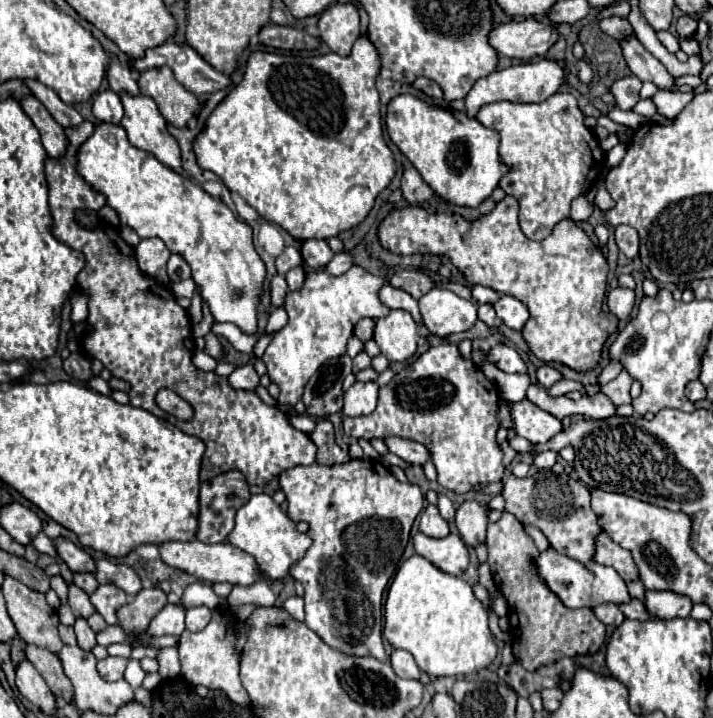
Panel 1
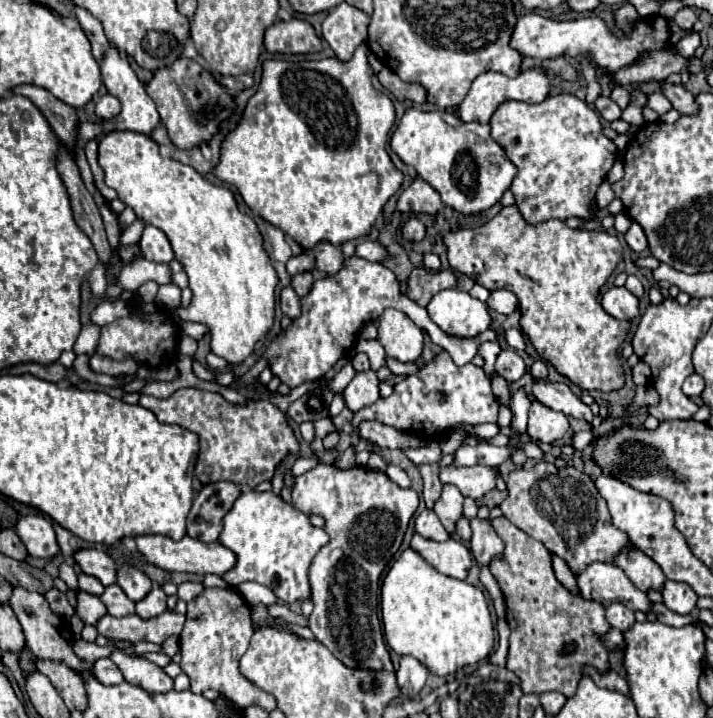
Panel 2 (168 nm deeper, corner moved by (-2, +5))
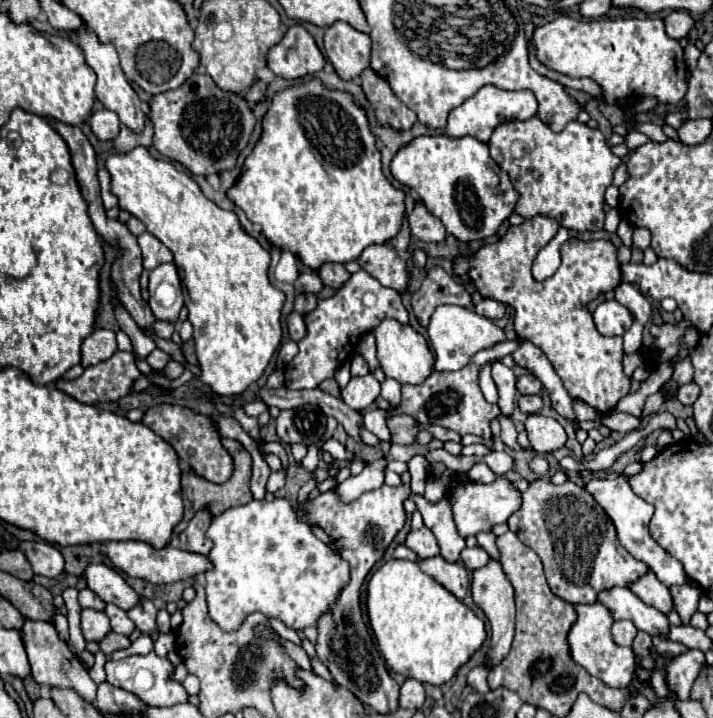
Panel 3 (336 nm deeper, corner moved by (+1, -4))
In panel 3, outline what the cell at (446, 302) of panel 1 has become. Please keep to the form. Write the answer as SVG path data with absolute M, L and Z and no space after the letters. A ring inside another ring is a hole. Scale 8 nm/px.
M442 304L434 310L430 324L428 324L428 336L430 336L432 348L436 350L434 370L438 370L438 372L440 370L460 370L470 362L470 358L478 350L504 342L502 328L498 328L492 320L476 314L474 310L468 310L462 306L450 306L450 304Z

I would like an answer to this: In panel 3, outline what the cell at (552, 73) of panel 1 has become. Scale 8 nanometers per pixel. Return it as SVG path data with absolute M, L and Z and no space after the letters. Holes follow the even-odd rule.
M482 86L472 98L468 98L462 106L454 108L448 116L448 126L444 130L446 136L450 138L460 138L460 136L474 136L480 142L488 142L492 130L506 120L528 120L536 114L538 102L534 98L534 92L530 90L520 90L520 92L508 92L500 90L496 86Z

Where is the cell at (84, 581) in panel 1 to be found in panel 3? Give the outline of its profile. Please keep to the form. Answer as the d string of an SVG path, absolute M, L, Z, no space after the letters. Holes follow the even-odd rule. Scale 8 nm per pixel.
M84 588L84 590L80 590L80 596L78 596L78 600L80 600L80 606L82 608L94 608L94 610L104 610L104 602L90 590L90 588Z

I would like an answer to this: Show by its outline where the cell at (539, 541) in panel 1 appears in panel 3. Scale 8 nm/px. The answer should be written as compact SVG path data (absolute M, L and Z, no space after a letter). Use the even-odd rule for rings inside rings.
M594 602L594 604L576 604L574 608L578 612L578 620L568 634L568 642L570 642L574 662L584 666L592 676L600 678L608 686L626 688L632 682L632 676L634 676L634 670L636 670L634 652L632 652L632 648L618 646L612 640L610 626L612 626L614 620L612 620L608 608L598 604L598 602Z

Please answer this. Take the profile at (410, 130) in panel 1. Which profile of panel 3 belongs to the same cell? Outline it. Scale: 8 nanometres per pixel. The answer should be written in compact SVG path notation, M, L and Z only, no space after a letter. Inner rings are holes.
M418 136L410 144L402 146L392 158L392 164L390 164L392 176L410 188L416 188L424 206L442 220L448 234L454 234L458 240L464 240L464 242L492 236L498 230L498 226L512 214L514 204L518 200L518 192L514 190L508 174L490 158L488 144L472 136L462 136L454 140L448 138L452 144L446 146L446 144L438 144L438 138L440 136Z

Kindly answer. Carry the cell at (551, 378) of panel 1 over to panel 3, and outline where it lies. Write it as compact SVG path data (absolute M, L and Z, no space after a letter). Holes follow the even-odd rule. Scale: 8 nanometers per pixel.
M526 374L526 376L518 378L516 388L520 394L540 394L542 382L538 382L538 378L534 374Z

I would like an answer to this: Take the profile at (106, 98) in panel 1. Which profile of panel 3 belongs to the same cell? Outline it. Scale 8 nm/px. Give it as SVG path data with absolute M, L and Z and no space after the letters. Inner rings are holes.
M98 110L98 112L92 112L90 116L90 126L92 126L92 132L100 138L100 140L114 140L120 132L120 120L118 120L118 114L114 114L112 110Z

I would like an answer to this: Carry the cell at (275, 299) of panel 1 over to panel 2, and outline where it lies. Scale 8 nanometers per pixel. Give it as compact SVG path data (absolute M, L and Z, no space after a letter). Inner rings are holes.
M285 287L281 291L281 299L279 299L281 311L289 317L289 319L297 319L301 315L301 301L297 297L297 293L293 291L293 287Z

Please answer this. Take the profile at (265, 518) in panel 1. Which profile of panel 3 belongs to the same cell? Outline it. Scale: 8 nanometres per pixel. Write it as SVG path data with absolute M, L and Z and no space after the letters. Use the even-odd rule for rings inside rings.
M274 498L272 502L252 500L244 506L228 508L212 520L206 536L214 542L214 548L208 554L214 568L204 574L208 612L210 618L226 632L240 628L242 620L250 612L262 612L268 618L278 618L294 630L316 626L320 614L334 608L338 592L350 580L348 562L330 550L322 540L318 540L310 526L296 518L294 508L284 498Z

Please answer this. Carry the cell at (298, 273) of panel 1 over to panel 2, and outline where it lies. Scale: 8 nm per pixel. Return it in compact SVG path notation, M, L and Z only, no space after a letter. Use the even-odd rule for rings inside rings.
M299 273L293 277L293 289L299 297L305 297L313 287L313 275L311 273Z

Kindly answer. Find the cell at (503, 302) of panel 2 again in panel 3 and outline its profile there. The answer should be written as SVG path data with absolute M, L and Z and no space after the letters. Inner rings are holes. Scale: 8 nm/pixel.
M484 298L474 310L476 310L476 314L486 316L486 318L490 318L490 320L504 318L504 314L506 314L506 306L504 306L502 302L498 302L498 300L490 300L490 298Z

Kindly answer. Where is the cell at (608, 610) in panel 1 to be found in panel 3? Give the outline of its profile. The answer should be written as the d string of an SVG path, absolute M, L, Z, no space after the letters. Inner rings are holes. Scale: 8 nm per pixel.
M616 620L612 624L612 636L618 646L632 646L632 640L636 636L636 626L630 620Z

